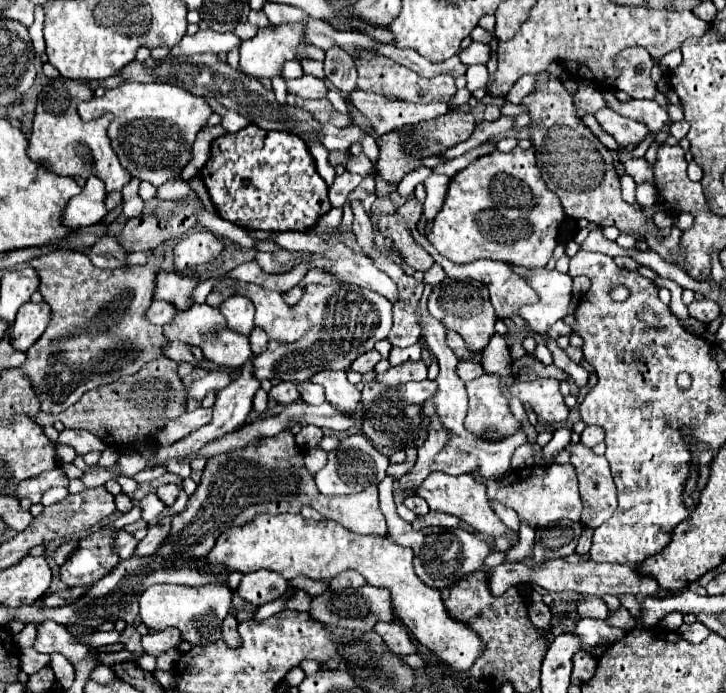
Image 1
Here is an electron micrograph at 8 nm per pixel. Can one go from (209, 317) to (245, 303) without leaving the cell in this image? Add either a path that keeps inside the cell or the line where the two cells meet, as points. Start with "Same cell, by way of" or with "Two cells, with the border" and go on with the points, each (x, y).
Two cells, with the border (218, 307), (219, 312), (222, 314), (222, 317), (226, 320), (226, 325), (231, 330), (234, 330), (239, 334), (244, 334), (245, 336), (248, 336)

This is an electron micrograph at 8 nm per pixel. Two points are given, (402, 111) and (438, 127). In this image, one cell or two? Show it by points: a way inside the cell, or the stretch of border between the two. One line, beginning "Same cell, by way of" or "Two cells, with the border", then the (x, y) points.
Two cells, with the border (377, 137), (408, 125), (420, 124), (421, 122), (444, 116), (451, 108)

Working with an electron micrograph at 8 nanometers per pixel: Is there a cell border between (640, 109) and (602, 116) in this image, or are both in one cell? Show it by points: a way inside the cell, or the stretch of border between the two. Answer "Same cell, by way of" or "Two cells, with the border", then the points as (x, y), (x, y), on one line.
Two cells, with the border (611, 105), (612, 109), (618, 111), (619, 114), (625, 115), (627, 118), (632, 118), (633, 120), (643, 122), (643, 124), (647, 126), (650, 132)

